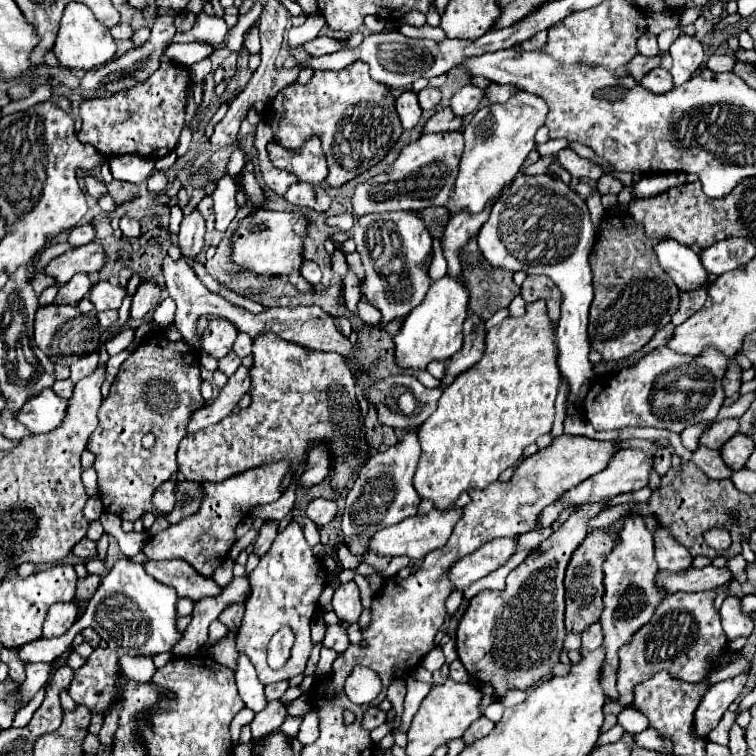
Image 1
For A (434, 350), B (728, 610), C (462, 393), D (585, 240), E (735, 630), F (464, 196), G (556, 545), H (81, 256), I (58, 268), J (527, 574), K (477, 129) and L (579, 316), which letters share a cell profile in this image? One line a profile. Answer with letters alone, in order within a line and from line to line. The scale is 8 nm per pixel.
A
B E
C
D L
F K
G J
H I

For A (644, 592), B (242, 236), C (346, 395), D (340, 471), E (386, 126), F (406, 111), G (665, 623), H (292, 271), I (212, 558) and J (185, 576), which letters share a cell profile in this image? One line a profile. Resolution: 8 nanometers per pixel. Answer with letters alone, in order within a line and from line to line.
A
B H
C D
E
F
G
I
J

